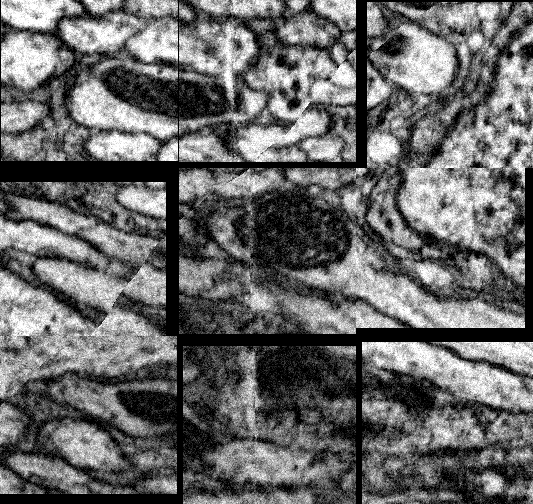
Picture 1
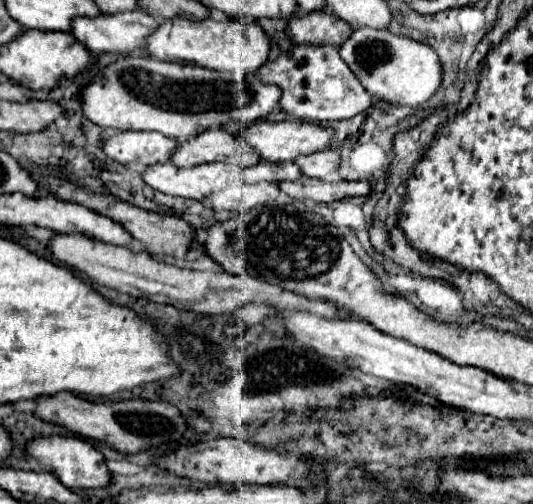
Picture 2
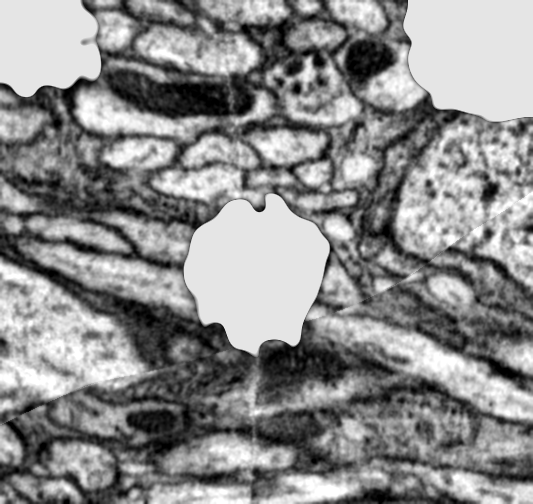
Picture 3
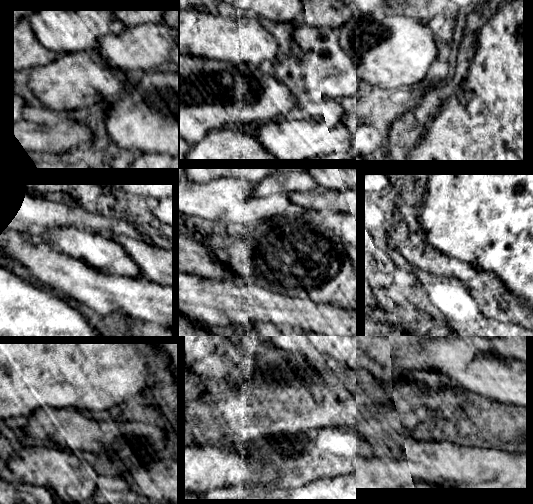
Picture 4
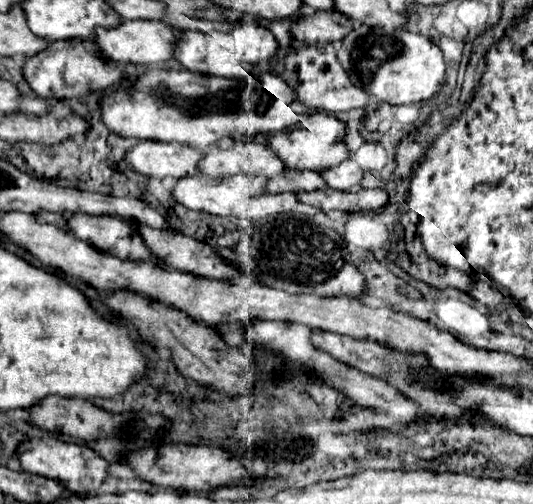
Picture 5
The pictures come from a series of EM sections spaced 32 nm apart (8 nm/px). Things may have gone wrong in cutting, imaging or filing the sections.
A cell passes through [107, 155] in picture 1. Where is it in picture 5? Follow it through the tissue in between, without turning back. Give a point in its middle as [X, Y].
[153, 159]

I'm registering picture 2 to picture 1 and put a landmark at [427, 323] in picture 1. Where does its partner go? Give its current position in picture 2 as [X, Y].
[426, 341]

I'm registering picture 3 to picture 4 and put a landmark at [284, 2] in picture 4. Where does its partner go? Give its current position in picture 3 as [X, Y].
[275, 10]

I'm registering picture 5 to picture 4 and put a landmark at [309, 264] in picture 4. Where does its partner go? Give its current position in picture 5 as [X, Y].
[312, 261]

